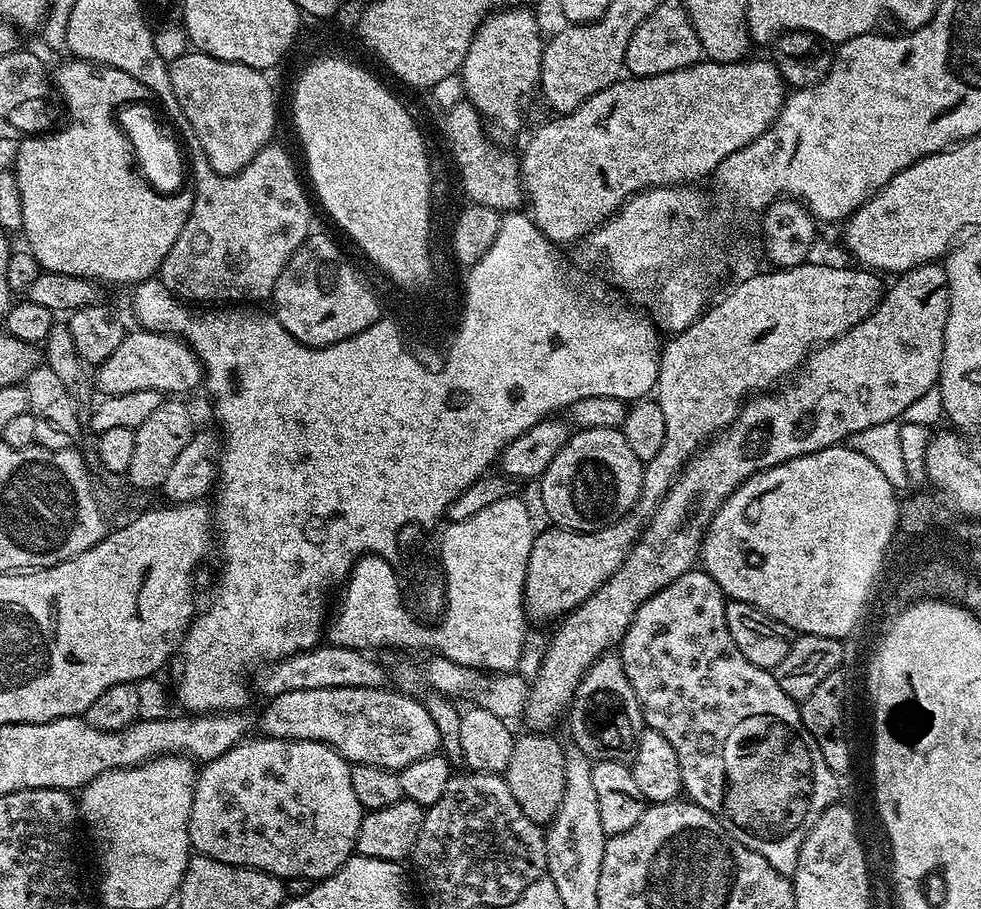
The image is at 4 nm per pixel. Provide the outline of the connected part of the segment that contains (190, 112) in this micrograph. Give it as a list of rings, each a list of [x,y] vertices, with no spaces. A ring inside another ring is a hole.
[[[189,50],[186,55],[168,64],[168,73],[170,74],[170,86],[174,86],[174,98],[178,98],[178,106],[182,106],[182,114],[186,114],[186,122],[194,130],[210,166],[219,176],[235,176],[237,172],[242,171],[255,158],[262,149],[269,147],[273,143],[272,135],[276,132],[276,92],[272,89],[272,84],[267,80],[265,73],[259,68],[242,66],[238,62],[226,62],[213,56],[207,56],[204,52]]]

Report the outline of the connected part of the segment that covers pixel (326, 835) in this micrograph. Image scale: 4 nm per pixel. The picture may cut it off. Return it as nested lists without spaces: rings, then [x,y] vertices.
[[[264,736],[259,739],[243,739],[230,750],[226,750],[226,754],[207,761],[199,769],[196,778],[196,789],[194,790],[194,802],[190,806],[190,826],[188,827],[188,837],[192,843],[192,848],[199,855],[209,856],[218,862],[257,868],[263,872],[279,876],[283,881],[290,878],[310,878],[313,882],[326,880],[328,877],[333,876],[356,852],[358,826],[362,822],[365,813],[350,783],[352,765],[344,757],[339,756],[329,744],[323,744],[317,740],[279,740],[273,736]]]

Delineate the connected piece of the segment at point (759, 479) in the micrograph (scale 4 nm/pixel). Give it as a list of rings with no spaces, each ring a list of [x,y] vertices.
[[[851,446],[823,448],[817,452],[787,460],[773,468],[764,468],[746,482],[742,482],[742,486],[738,486],[736,492],[730,494],[730,498],[726,498],[722,502],[722,506],[708,523],[708,528],[704,531],[704,538],[700,542],[698,560],[703,571],[708,572],[710,578],[714,578],[714,582],[718,582],[718,586],[724,591],[728,600],[746,602],[750,606],[770,614],[770,618],[782,622],[796,634],[845,638],[850,635],[850,625],[852,625],[855,611],[865,600],[874,574],[878,574],[885,563],[893,533],[897,529],[898,502],[896,506],[896,496],[898,496],[897,489],[892,488],[881,470],[878,470],[874,463],[856,452]]]

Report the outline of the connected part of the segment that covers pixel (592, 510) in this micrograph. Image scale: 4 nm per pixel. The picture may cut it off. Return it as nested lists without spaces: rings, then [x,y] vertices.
[[[620,428],[576,430],[569,435],[566,446],[562,446],[558,454],[554,454],[543,476],[539,477],[540,504],[544,507],[545,514],[552,519],[549,521],[557,528],[569,528],[571,532],[596,532],[615,524],[631,512],[640,498],[643,477],[644,464],[636,457],[634,450],[630,450]]]

